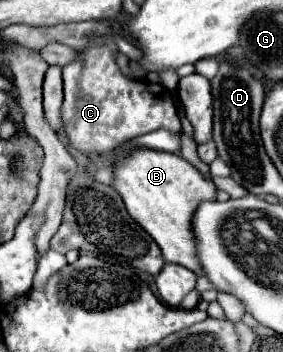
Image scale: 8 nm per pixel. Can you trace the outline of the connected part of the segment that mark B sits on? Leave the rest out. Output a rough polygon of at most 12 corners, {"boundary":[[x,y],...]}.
{"boundary":[[179,154],[113,168],[129,216],[165,262],[203,274],[191,220],[215,184]]}

